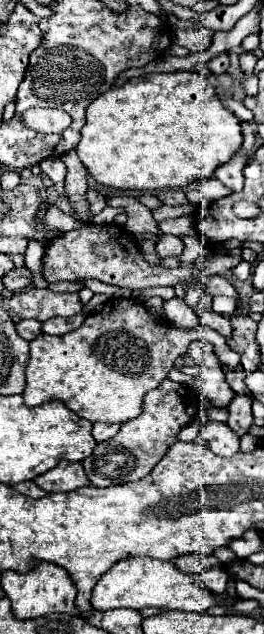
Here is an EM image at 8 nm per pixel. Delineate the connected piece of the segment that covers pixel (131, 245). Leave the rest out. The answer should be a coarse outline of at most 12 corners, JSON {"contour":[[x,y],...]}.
{"contour":[[86,224],[44,246],[46,282],[142,290],[174,286],[194,266],[144,260],[122,224]]}

